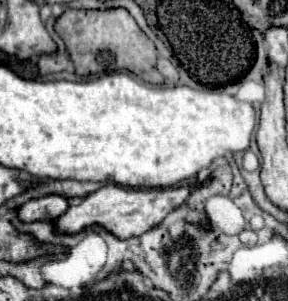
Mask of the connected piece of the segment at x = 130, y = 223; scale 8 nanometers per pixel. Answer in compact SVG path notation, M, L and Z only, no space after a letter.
M104 185L98 191L86 195L80 205L70 207L64 215L54 221L54 231L60 235L78 235L84 229L98 225L118 239L138 237L158 225L170 211L180 207L190 195L190 187L168 187L168 189L128 189L120 185Z

